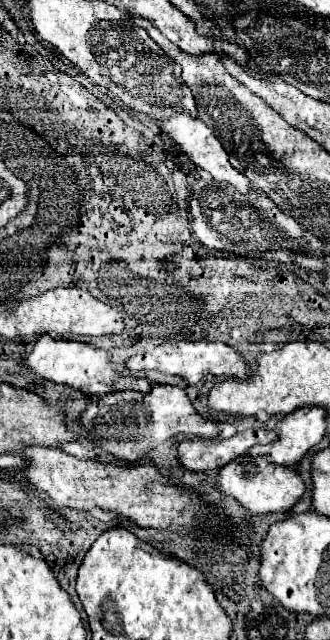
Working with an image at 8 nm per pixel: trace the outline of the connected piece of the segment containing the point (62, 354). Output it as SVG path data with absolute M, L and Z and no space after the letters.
M40 335L36 341L34 349L26 355L24 363L36 371L42 379L54 381L54 383L64 383L70 385L90 397L98 397L104 393L112 393L114 385L120 385L118 389L136 389L140 393L148 393L152 385L146 379L134 379L134 377L124 377L116 371L112 371L112 361L110 355L94 345L88 343L78 343L78 341L64 341L64 339L52 339L48 335Z

